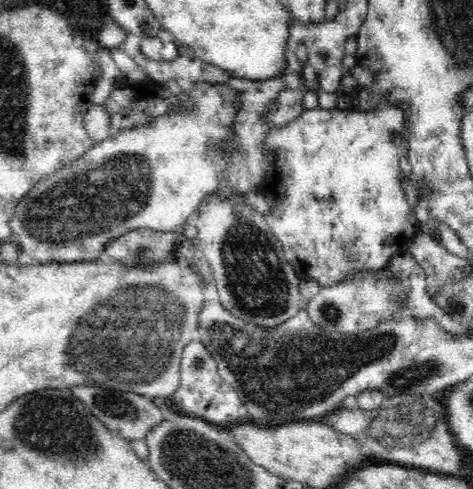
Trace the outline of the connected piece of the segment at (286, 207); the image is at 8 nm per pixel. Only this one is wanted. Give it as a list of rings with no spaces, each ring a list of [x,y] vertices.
[[[387,103],[374,105],[370,110],[344,110],[338,108],[324,110],[318,106],[312,109],[305,108],[296,120],[292,120],[285,127],[272,128],[265,136],[261,144],[266,162],[265,176],[264,180],[257,186],[256,191],[262,194],[269,204],[270,211],[264,215],[266,224],[270,227],[272,235],[280,241],[286,259],[294,267],[296,275],[301,281],[316,280],[321,288],[330,287],[344,281],[344,278],[352,270],[384,269],[393,257],[406,253],[415,236],[421,232],[419,221],[414,215],[409,200],[406,198],[406,193],[402,188],[404,174],[400,168],[398,146],[394,145],[394,137],[392,137],[394,132],[404,132],[405,125],[402,109]]]

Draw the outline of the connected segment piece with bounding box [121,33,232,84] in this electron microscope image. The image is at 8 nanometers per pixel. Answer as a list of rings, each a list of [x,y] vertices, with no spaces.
[[[128,34],[121,49],[130,55],[140,68],[146,70],[148,79],[156,84],[176,80],[179,82],[224,83],[232,78],[231,74],[220,67],[204,62],[202,59],[190,59],[179,55],[173,60],[150,60],[141,51],[141,37]]]

